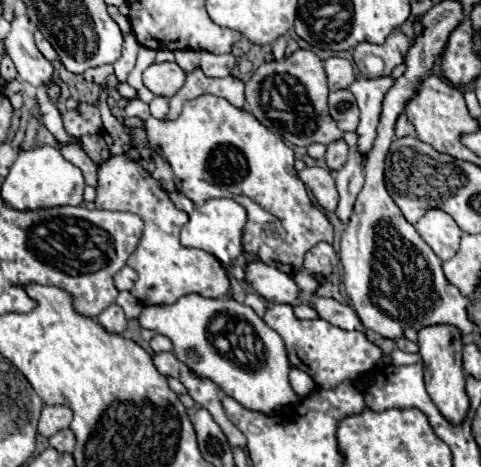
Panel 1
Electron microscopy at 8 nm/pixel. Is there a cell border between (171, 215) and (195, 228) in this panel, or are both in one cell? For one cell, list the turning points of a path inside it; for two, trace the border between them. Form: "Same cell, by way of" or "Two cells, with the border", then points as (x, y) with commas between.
Two cells, with the border (189, 214), (188, 223), (181, 230), (180, 241), (182, 245), (207, 251), (228, 267)

